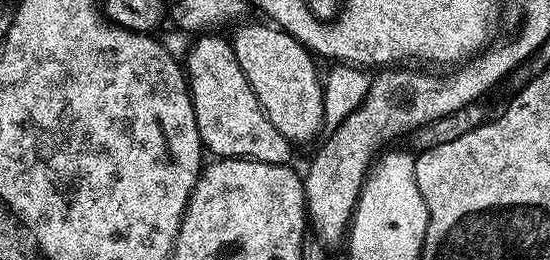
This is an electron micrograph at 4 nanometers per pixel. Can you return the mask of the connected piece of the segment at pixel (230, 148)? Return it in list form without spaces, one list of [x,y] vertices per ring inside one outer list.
[[[208,31],[193,41],[196,42],[188,53],[186,76],[194,115],[198,119],[200,144],[216,159],[244,157],[248,161],[289,164],[293,160],[293,142],[288,141],[274,123],[270,123],[246,75],[242,75],[242,67],[238,67],[231,40],[227,36],[219,37],[216,31]]]

